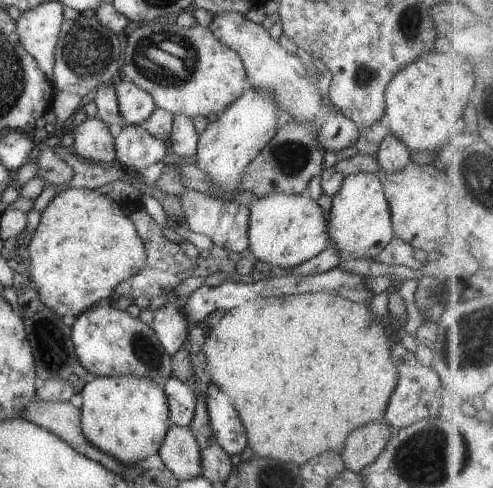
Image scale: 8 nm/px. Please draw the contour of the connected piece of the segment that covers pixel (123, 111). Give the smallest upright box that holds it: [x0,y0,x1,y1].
[115,82,156,125]

